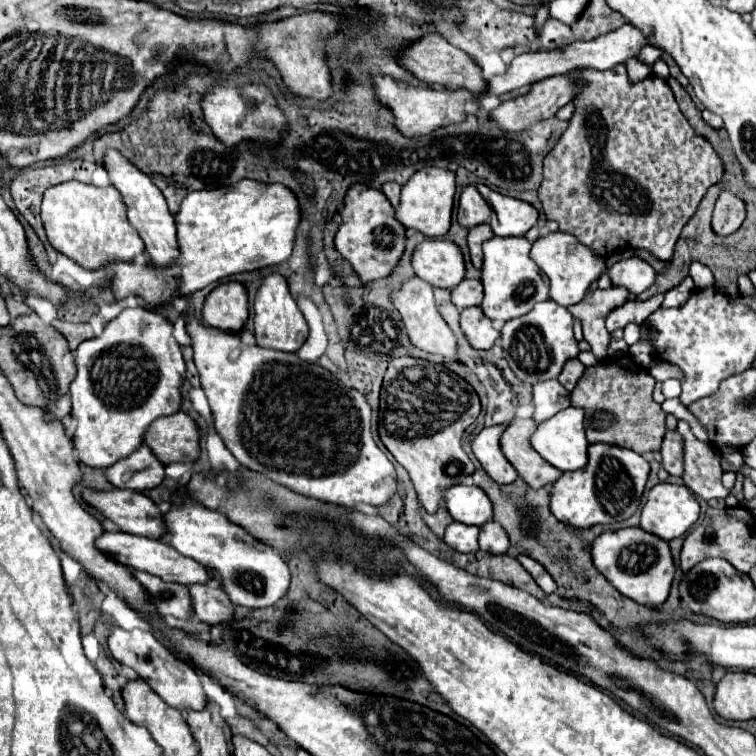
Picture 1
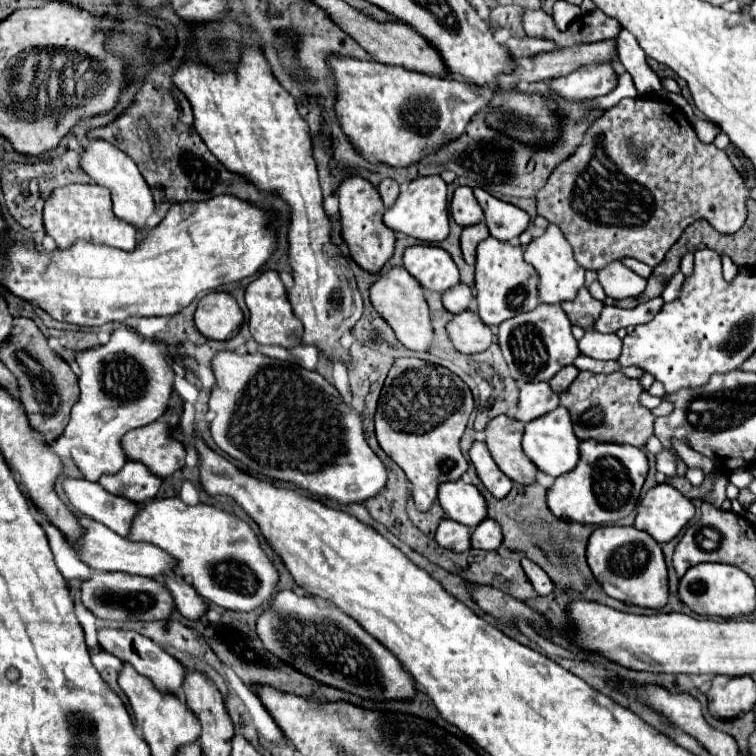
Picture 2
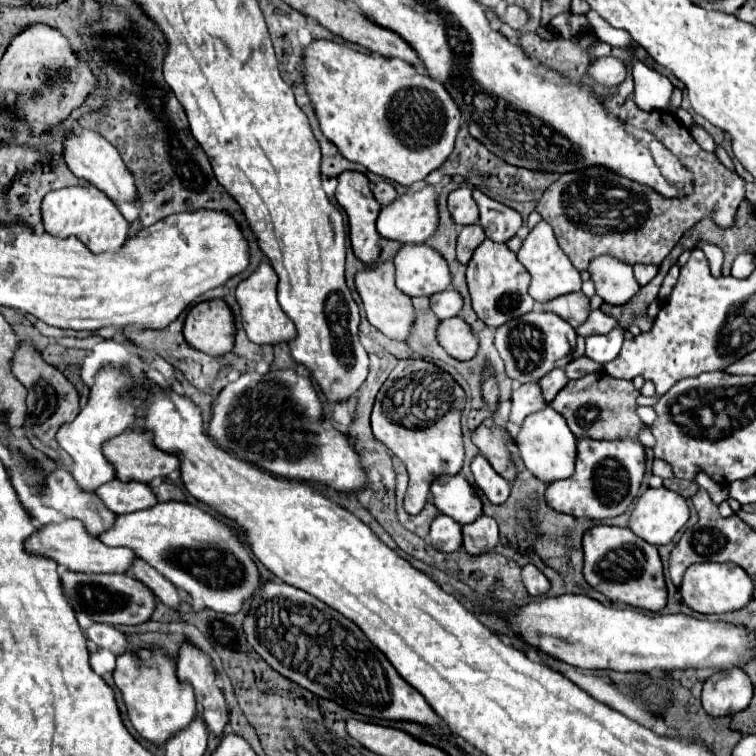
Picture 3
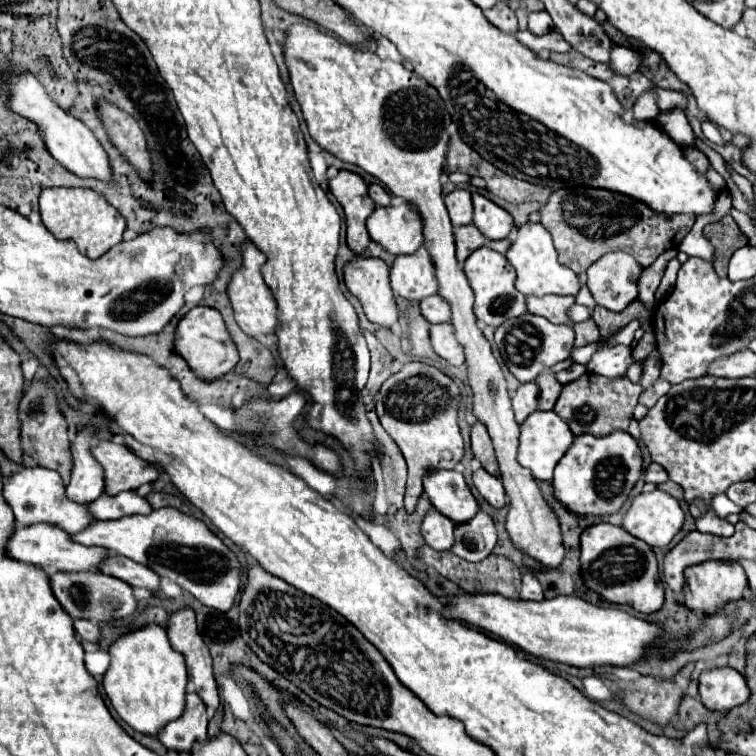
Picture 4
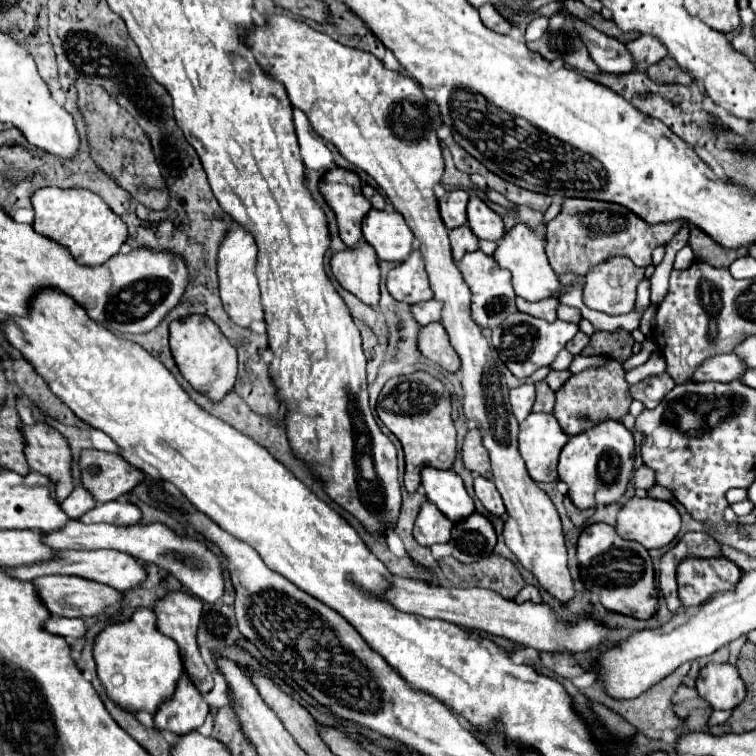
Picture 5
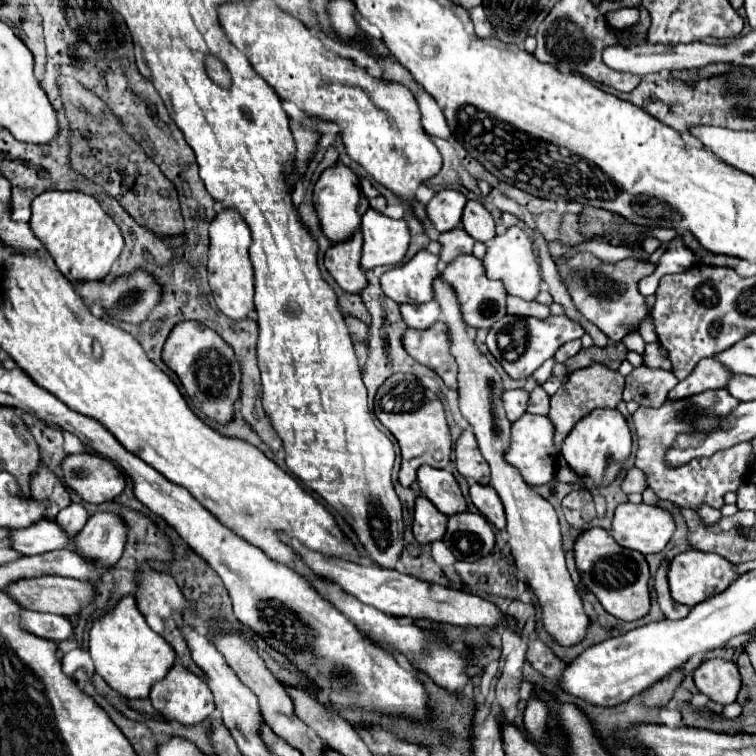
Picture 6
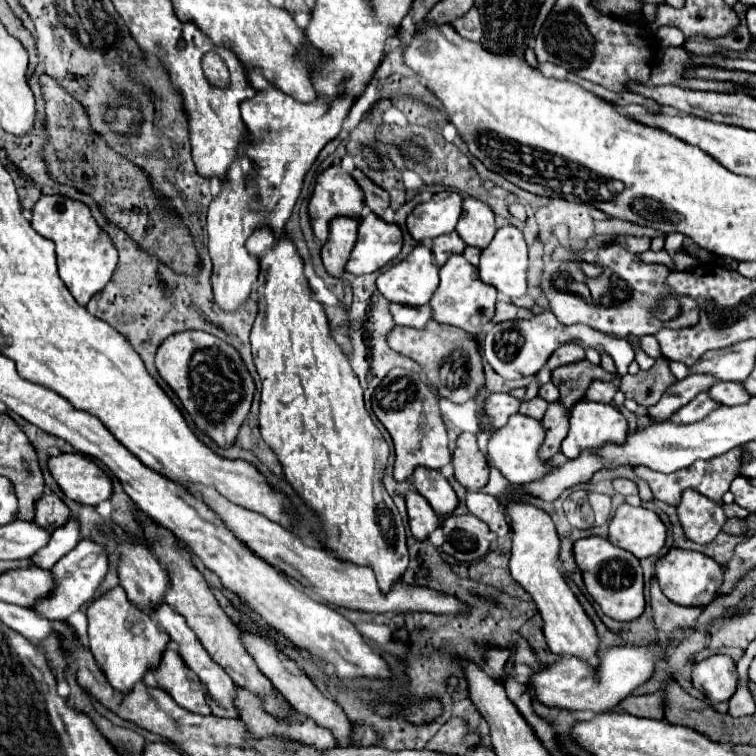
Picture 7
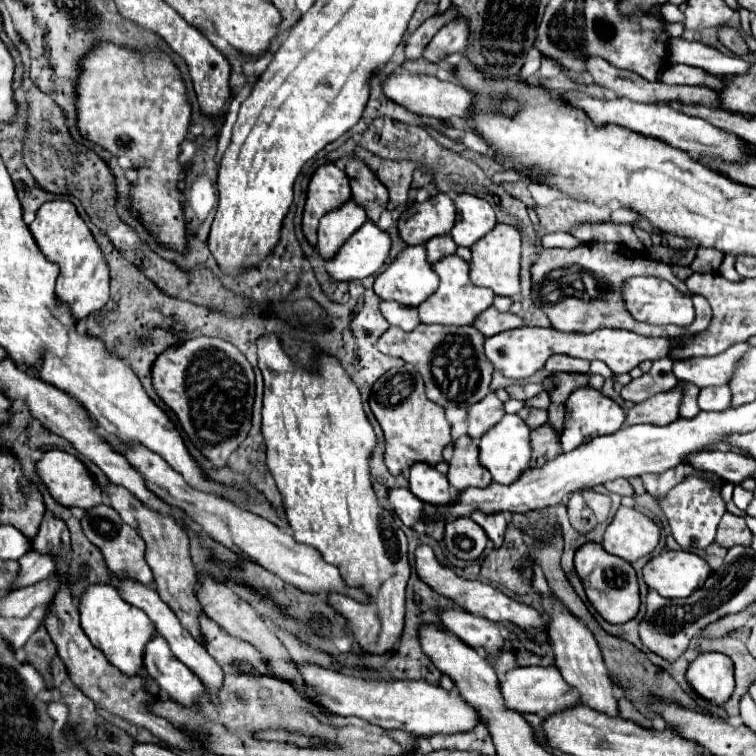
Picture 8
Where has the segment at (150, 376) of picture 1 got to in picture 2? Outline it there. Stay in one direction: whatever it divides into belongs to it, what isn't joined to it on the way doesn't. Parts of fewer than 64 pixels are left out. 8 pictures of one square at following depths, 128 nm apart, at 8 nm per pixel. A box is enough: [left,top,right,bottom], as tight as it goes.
[64,326,176,504]

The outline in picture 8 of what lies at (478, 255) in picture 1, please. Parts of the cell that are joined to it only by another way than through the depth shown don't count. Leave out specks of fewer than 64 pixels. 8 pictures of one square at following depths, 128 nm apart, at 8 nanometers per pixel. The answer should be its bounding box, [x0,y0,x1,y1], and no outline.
[426,234,456,264]

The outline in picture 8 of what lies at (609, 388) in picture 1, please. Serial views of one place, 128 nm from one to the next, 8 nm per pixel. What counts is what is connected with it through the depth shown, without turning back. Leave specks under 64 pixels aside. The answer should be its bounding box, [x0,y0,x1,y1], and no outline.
[532,422,560,466]

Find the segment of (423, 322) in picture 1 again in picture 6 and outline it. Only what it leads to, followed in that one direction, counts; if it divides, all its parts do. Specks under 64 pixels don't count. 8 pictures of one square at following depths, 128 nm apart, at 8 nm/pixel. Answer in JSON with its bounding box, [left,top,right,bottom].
[324,230,368,294]

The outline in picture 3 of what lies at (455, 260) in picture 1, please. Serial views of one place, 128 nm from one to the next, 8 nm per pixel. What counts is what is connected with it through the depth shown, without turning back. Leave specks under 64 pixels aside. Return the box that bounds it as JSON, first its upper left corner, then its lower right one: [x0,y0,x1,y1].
[396,244,452,296]

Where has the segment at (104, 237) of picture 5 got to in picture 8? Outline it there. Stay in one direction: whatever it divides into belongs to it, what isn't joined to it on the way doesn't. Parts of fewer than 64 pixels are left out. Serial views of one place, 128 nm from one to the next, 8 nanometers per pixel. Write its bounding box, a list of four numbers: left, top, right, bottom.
[30,200,110,320]

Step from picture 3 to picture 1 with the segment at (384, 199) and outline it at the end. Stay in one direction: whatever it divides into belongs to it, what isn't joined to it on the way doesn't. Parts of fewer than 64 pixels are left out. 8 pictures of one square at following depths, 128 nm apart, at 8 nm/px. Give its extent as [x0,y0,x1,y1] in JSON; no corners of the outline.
[382,182,402,208]

